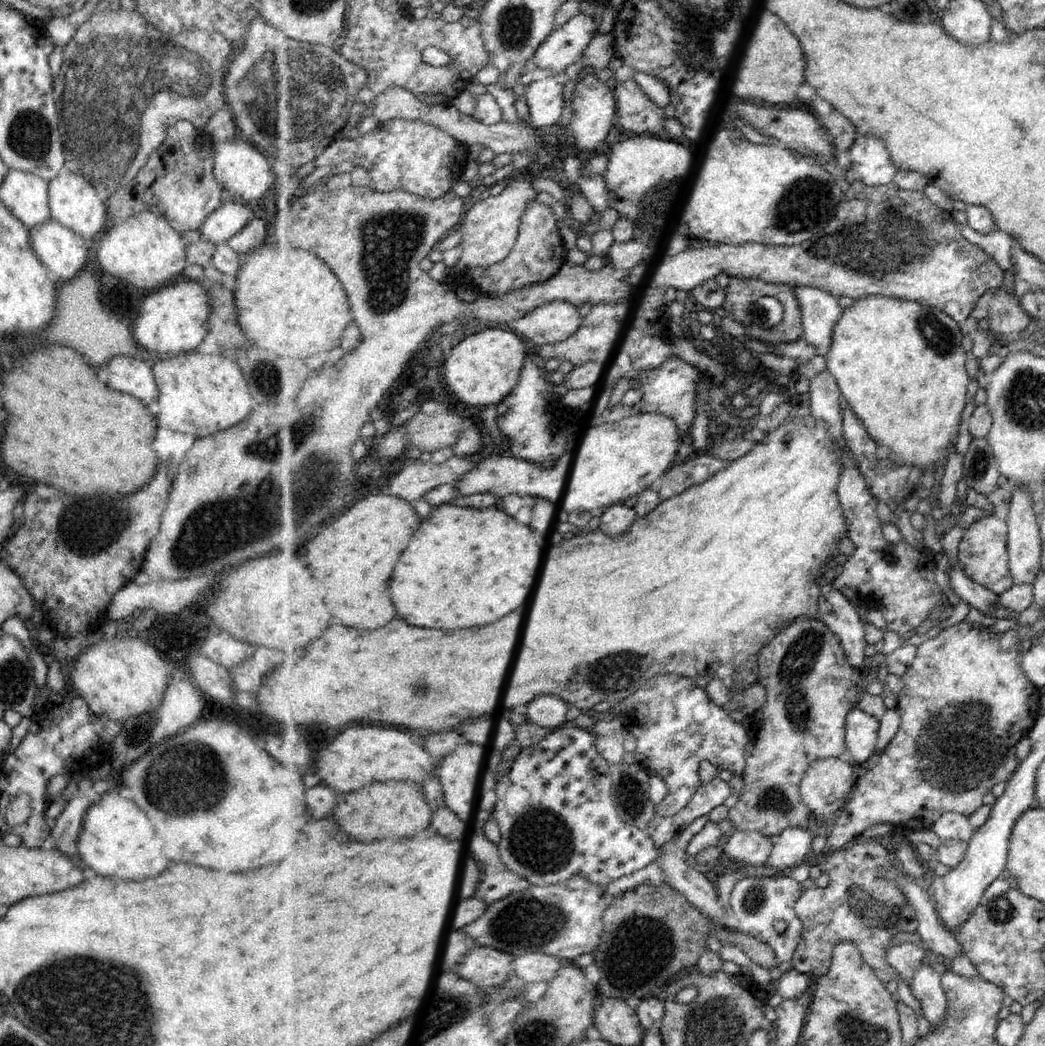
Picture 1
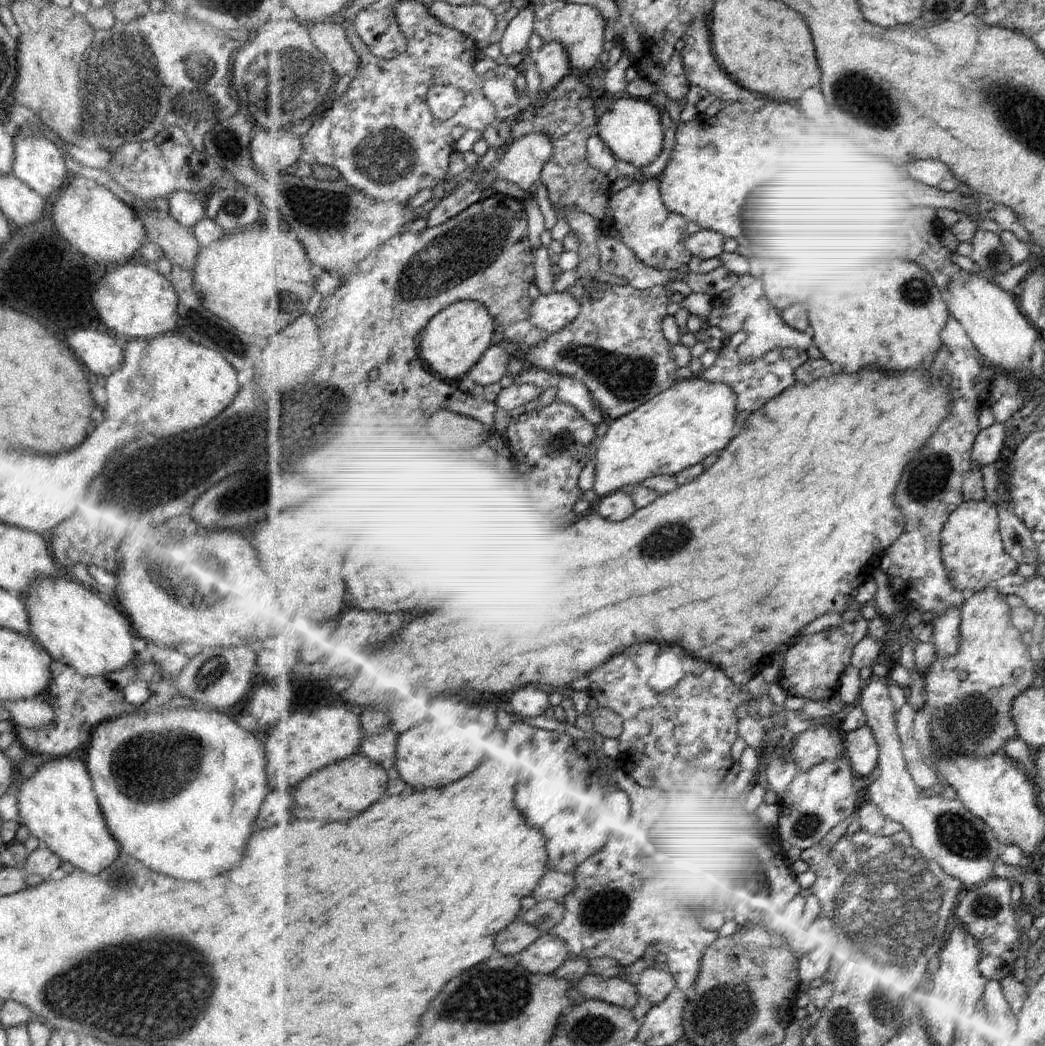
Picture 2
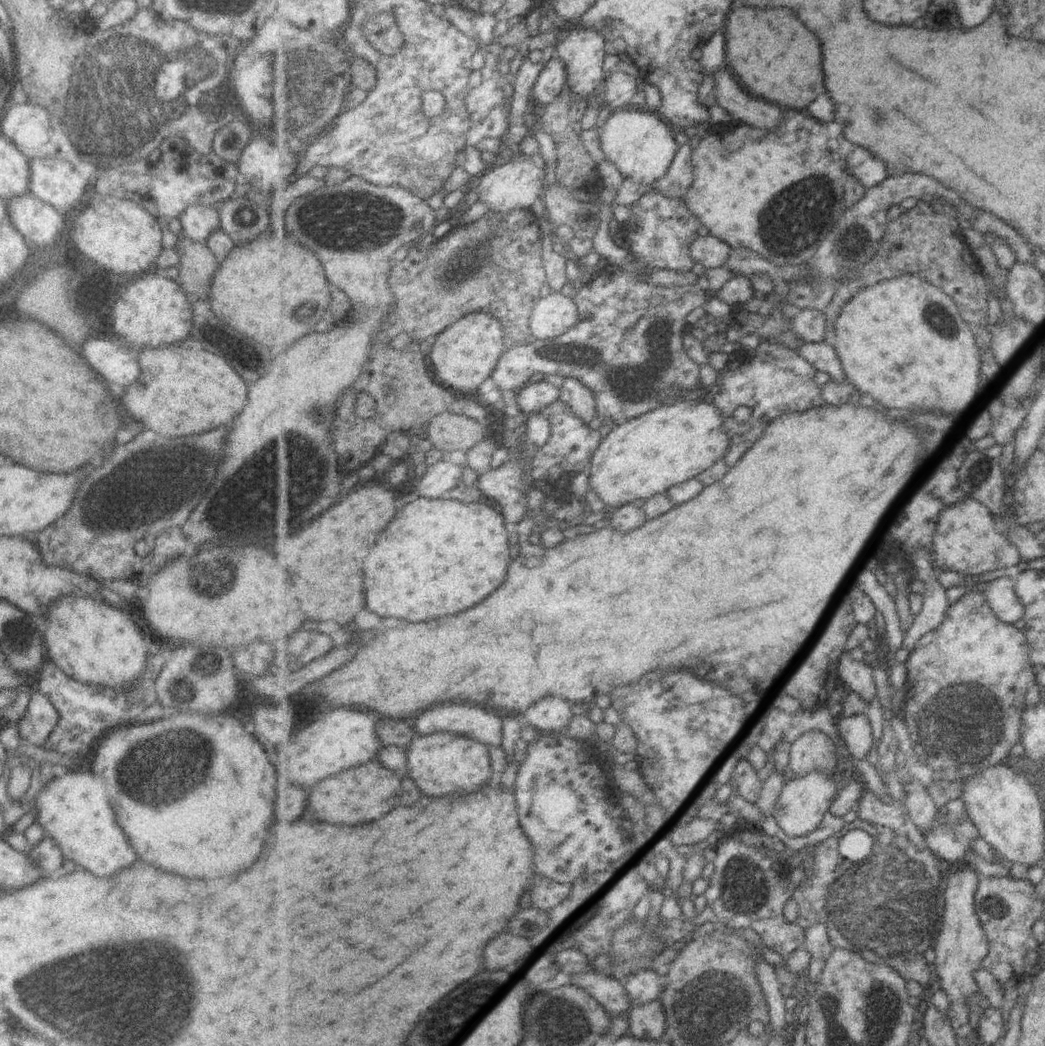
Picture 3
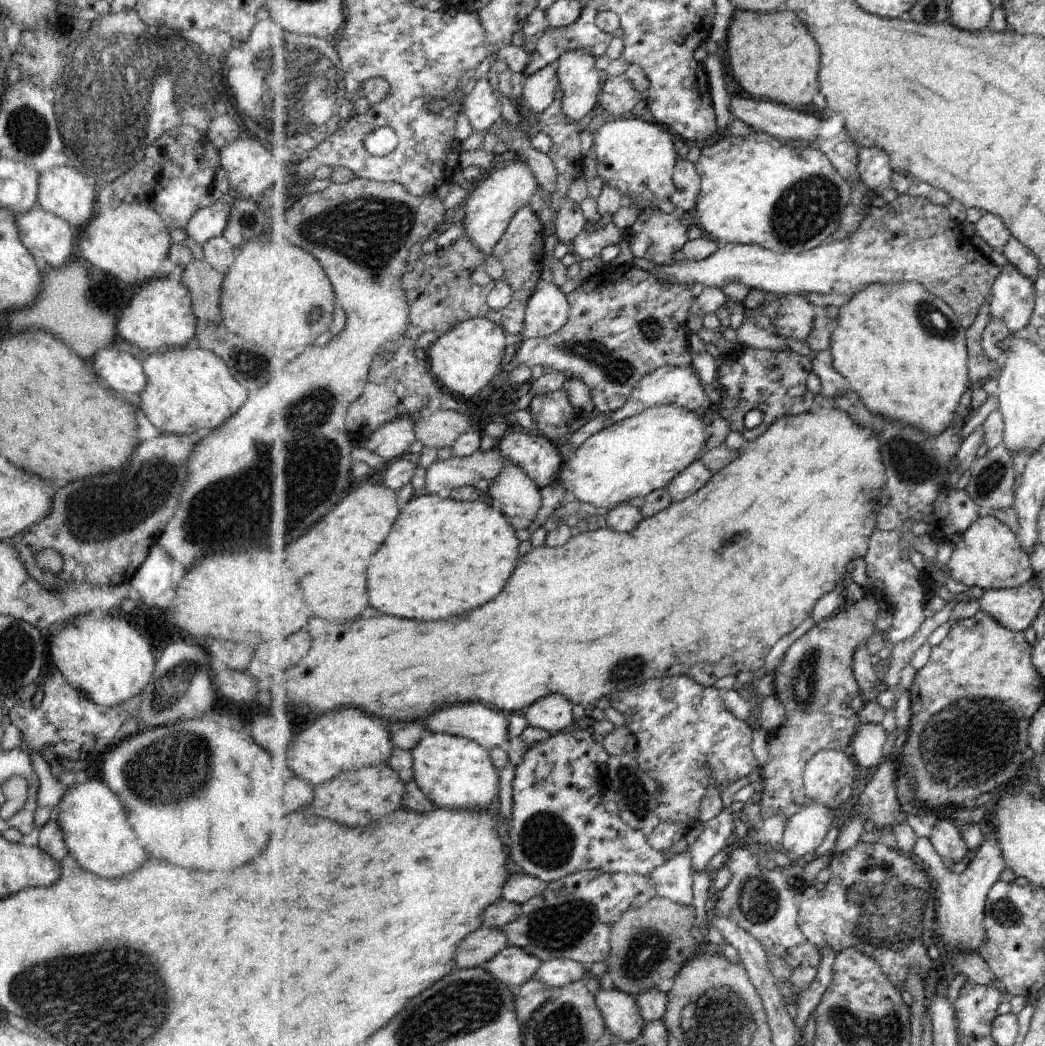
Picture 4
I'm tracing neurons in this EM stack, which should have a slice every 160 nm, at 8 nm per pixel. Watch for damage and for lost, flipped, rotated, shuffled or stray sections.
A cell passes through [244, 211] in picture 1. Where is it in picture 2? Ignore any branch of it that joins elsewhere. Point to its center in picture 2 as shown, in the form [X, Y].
[187, 208]

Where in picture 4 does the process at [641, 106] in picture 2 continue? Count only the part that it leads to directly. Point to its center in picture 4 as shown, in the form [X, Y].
[638, 156]

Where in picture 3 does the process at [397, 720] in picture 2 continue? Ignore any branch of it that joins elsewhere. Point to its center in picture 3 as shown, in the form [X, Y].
[478, 723]

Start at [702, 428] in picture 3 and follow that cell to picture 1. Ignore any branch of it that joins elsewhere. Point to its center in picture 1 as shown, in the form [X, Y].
[592, 469]

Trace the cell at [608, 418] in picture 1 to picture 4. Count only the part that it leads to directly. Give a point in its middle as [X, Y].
[673, 385]

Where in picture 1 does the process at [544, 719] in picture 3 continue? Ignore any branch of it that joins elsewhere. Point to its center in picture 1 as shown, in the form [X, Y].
[553, 713]

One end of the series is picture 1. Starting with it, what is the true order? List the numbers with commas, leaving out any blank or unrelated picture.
1, 4, 3, 2

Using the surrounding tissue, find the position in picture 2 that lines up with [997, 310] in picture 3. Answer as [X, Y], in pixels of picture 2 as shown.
[976, 294]

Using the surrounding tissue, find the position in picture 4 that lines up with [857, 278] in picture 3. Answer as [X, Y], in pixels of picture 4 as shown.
[848, 270]

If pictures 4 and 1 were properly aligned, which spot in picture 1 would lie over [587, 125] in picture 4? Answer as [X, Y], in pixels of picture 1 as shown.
[606, 131]

